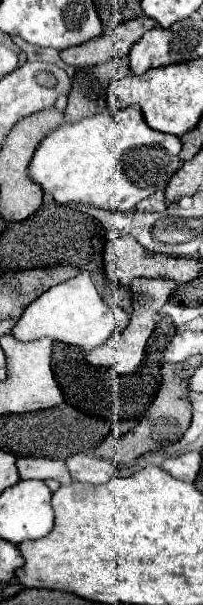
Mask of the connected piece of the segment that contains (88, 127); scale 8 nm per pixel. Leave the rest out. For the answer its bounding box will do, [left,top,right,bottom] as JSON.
[28,107,182,211]

